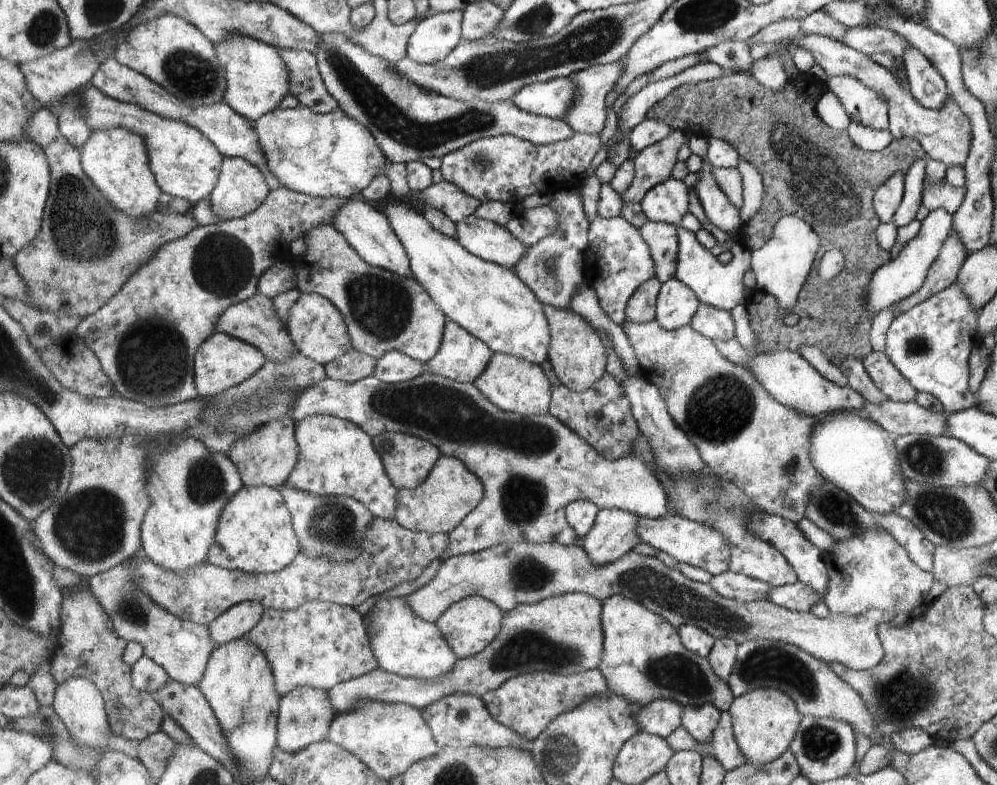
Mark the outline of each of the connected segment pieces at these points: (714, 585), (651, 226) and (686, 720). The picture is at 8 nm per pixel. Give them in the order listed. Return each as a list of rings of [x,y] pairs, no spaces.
[[[730,571],[713,575],[708,584],[722,598],[738,602],[766,601],[768,593],[772,590],[765,582]]]
[[[647,221],[640,228],[643,238],[650,244],[651,252],[657,266],[656,277],[665,284],[676,276],[679,263],[681,242],[678,227],[667,223]]]
[[[704,703],[699,707],[690,705],[685,707],[682,726],[689,730],[695,742],[707,747],[712,742],[712,733],[718,726],[720,714],[711,703]]]

